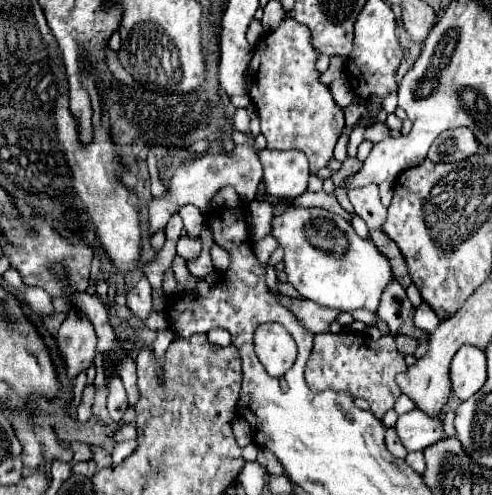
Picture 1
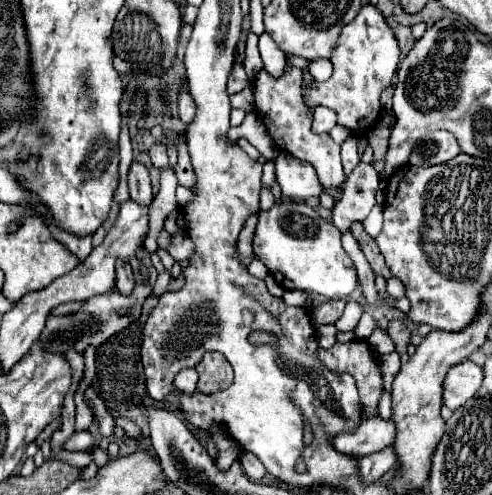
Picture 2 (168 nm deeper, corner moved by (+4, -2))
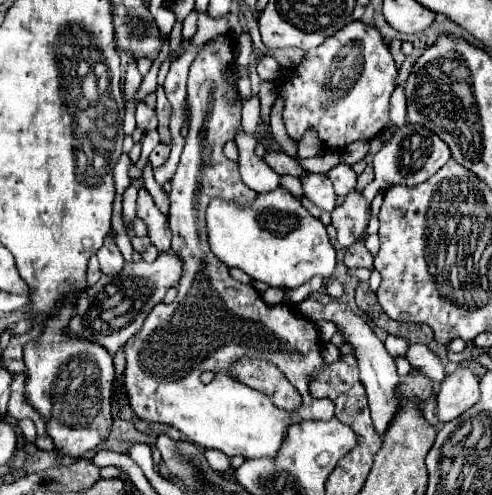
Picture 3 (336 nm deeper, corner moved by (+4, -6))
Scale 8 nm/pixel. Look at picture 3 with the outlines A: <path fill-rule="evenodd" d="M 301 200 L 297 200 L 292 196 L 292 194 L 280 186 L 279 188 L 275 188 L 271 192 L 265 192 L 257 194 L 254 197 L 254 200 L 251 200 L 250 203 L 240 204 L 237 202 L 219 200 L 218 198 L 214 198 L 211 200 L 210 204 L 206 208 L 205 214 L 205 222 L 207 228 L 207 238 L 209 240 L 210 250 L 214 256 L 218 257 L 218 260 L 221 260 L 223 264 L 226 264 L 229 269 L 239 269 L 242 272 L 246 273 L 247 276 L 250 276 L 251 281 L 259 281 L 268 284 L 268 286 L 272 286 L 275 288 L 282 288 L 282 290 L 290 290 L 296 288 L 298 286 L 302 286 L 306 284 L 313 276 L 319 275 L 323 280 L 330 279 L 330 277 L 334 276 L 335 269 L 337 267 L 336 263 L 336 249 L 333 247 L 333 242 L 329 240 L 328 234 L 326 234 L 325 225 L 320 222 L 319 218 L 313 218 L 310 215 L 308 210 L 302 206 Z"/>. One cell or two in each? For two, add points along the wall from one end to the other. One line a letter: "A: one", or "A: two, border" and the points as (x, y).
A: one

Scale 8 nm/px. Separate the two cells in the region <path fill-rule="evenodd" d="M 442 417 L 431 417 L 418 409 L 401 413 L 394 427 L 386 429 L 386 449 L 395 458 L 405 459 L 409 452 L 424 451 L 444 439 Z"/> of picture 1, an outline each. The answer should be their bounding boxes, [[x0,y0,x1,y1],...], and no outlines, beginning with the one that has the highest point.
[[394,409,445,452],[384,427,409,459]]

